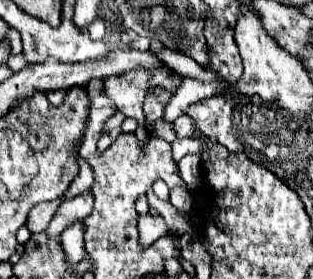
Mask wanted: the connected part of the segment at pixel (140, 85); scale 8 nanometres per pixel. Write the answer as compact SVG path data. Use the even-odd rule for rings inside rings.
M136 68L132 72L126 72L124 76L112 76L104 81L103 90L106 98L110 98L118 112L124 116L136 118L140 126L144 126L144 112L142 102L144 96L152 88L166 88L176 92L180 80L170 78L168 72L162 68Z

